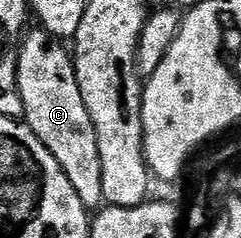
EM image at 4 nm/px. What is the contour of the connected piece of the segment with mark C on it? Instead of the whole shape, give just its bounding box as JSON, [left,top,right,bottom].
[17,29,105,212]

